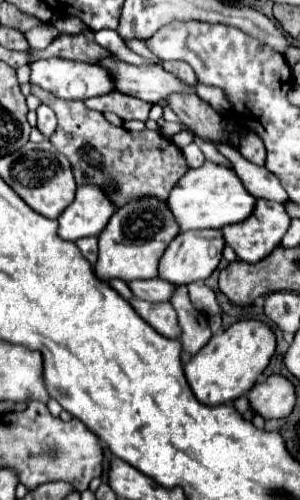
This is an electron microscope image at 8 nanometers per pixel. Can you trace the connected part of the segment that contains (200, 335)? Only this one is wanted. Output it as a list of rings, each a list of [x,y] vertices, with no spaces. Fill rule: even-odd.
[[[176,286],[170,304],[178,312],[178,326],[182,330],[180,334],[182,348],[190,354],[196,354],[212,336],[208,326],[208,316],[192,306],[186,286]]]

